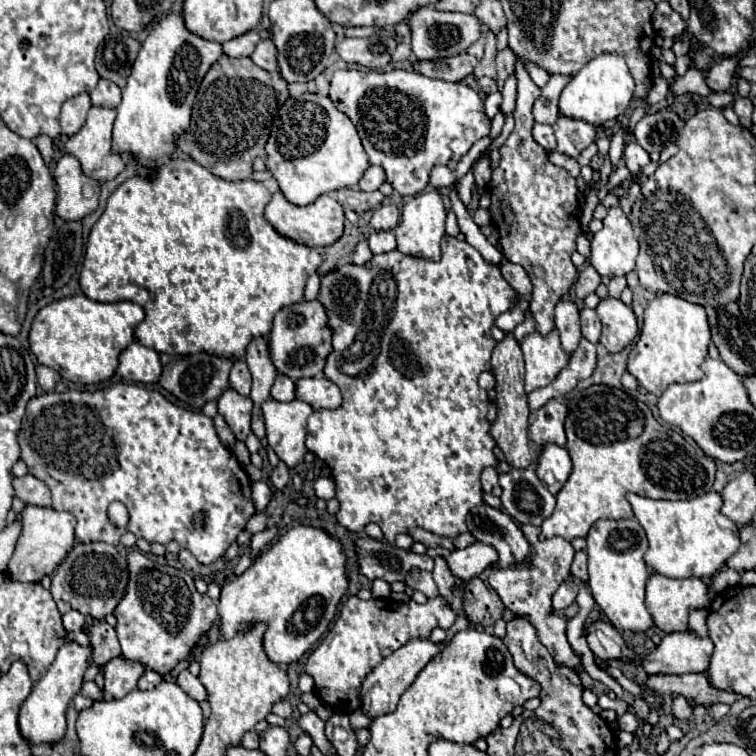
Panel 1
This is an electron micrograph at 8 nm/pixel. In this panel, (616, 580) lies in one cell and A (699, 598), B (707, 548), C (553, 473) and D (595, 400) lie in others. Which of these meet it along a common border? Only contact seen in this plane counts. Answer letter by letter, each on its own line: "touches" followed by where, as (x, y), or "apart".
A: touches (645, 602)
B: touches (647, 542)
C: apart
D: touches (607, 519)

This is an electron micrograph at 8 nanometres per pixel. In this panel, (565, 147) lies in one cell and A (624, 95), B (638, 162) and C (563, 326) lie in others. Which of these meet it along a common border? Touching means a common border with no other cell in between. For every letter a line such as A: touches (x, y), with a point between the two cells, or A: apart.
A: touches (580, 120)
B: apart
C: apart

